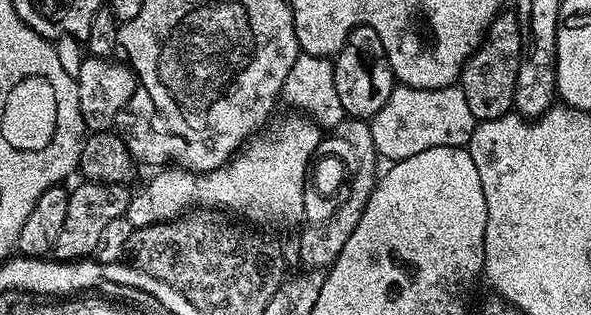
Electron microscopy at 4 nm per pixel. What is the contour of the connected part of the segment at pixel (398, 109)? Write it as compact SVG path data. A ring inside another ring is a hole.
M399 84L394 87L383 109L373 116L369 125L378 155L382 159L389 159L389 162L396 162L439 146L466 147L477 121L471 114L467 98L460 87L428 89Z

